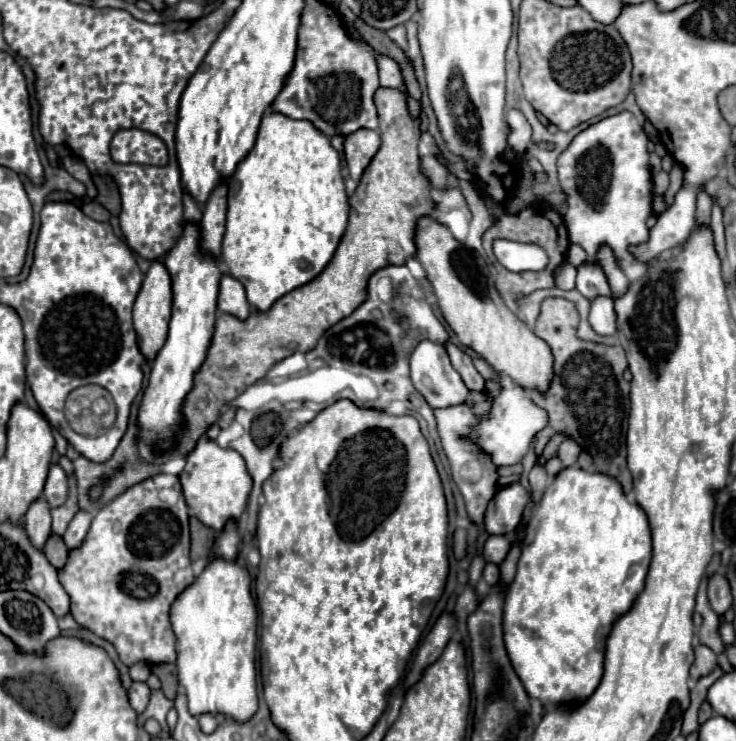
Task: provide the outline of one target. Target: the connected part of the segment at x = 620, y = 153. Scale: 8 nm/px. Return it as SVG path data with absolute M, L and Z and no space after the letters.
M622 111L580 131L572 139L570 147L558 157L558 177L560 187L568 195L568 211L564 219L570 231L570 243L580 245L588 255L594 255L594 247L598 247L598 243L610 243L610 247L614 247L614 255L618 255L618 263L632 265L634 259L630 259L628 245L646 241L646 219L650 217L654 199L652 173L648 163L648 137L636 117L630 111Z

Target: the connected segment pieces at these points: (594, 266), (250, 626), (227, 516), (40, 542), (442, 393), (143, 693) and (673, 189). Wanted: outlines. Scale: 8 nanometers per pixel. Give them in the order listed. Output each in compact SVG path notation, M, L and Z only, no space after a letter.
M584 263L578 267L578 277L576 277L576 289L588 299L594 301L600 295L612 297L610 287L606 285L606 277L602 273L602 267L598 263Z
M214 559L202 575L172 605L170 621L178 639L178 681L188 697L190 715L226 715L236 723L248 723L258 711L256 689L256 629L258 611L250 595L250 575L236 561Z
M200 439L194 451L186 455L186 467L180 473L180 483L190 511L216 533L220 533L228 521L240 521L252 491L252 477L242 455L232 449L218 447L212 439Z
M40 497L38 501L34 501L28 509L28 513L24 515L24 529L28 533L28 539L30 543L42 551L46 541L50 539L50 507L48 503Z
M422 341L414 349L414 353L410 357L410 377L412 377L416 391L422 393L422 397L428 401L428 405L432 409L446 409L446 407L462 405L470 393L466 389L466 385L462 383L462 377L458 375L458 371L454 371L450 357L448 357L444 345L440 345L440 343Z
M132 683L132 687L128 689L128 697L130 697L130 705L136 713L142 713L146 709L146 701L148 701L148 687L146 683Z
M674 165L672 171L670 171L670 187L668 191L664 193L664 201L666 201L666 207L670 207L674 203L674 197L676 193L684 187L684 171L680 165Z

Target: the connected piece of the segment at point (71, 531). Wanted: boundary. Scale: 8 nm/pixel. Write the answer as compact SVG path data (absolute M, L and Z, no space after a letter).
M80 509L80 511L74 515L74 519L70 521L70 525L68 525L66 533L64 533L64 543L66 543L66 547L68 547L70 551L74 551L74 549L78 549L78 547L82 545L86 533L88 533L90 523L92 523L92 515L90 515L88 511L82 511L82 509Z

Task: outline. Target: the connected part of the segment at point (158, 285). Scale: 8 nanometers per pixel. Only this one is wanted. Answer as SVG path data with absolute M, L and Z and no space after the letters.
M154 261L148 269L148 273L144 275L144 283L142 289L134 301L134 329L138 333L138 345L142 349L142 353L146 355L148 361L152 361L156 357L156 353L160 351L162 343L166 341L166 333L168 333L168 321L172 315L172 279L170 273L166 269L164 263Z

